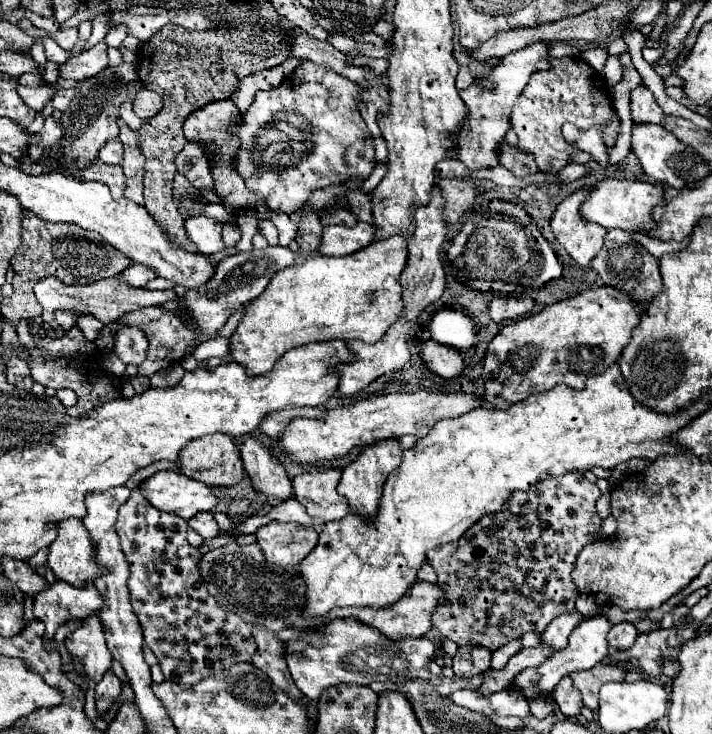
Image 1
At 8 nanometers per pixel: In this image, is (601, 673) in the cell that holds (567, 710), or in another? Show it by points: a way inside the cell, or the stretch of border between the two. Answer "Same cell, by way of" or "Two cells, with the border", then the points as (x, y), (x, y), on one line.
Two cells, with the border (569, 676), (573, 680), (574, 686), (579, 690), (579, 693), (581, 693), (584, 706)

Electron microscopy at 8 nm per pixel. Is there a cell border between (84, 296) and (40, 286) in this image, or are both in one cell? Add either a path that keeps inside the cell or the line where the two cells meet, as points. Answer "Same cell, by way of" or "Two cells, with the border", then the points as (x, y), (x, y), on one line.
Same cell, by way of (84, 302), (63, 299)

